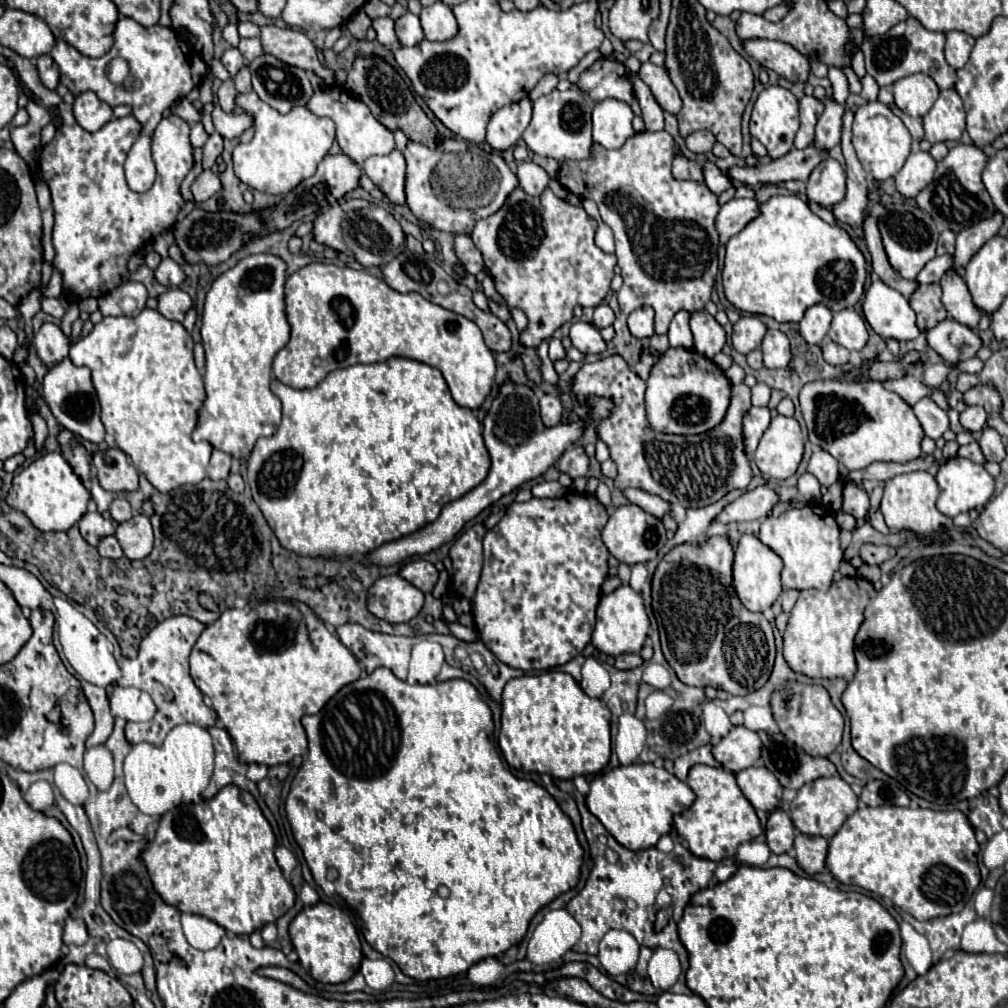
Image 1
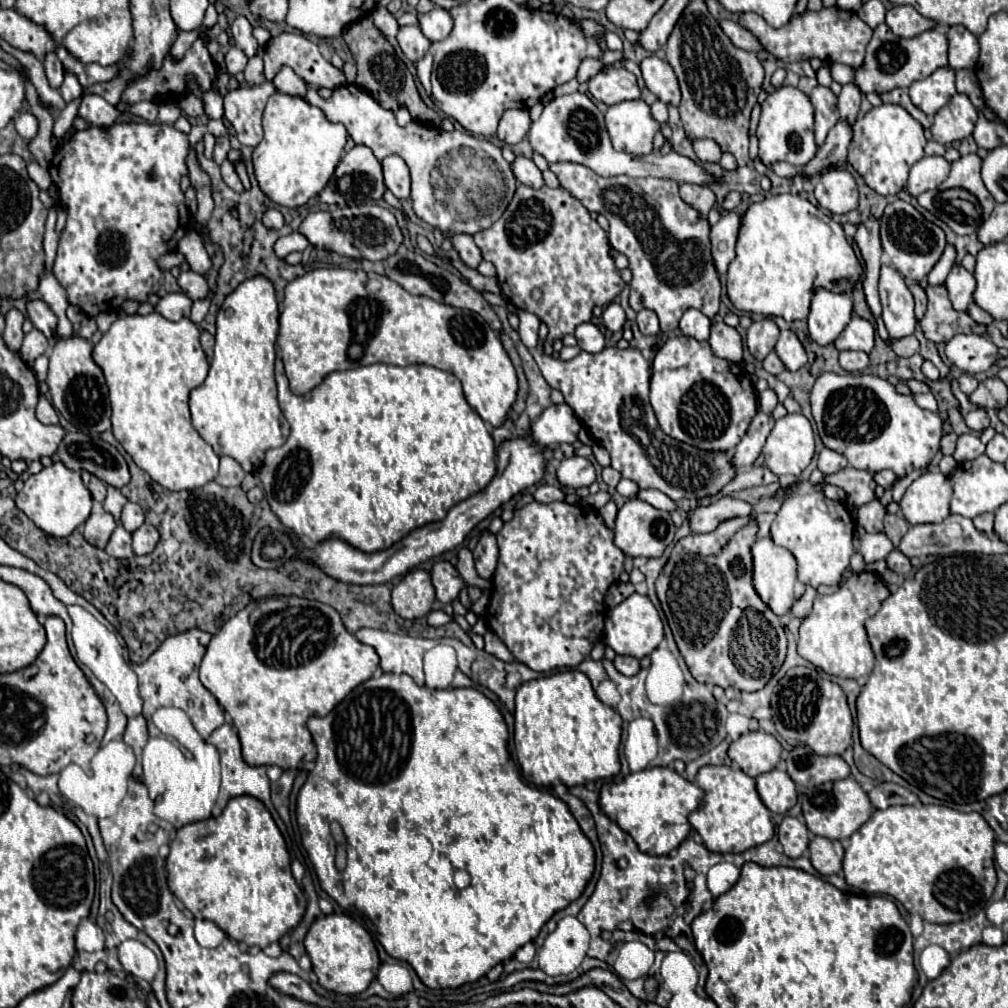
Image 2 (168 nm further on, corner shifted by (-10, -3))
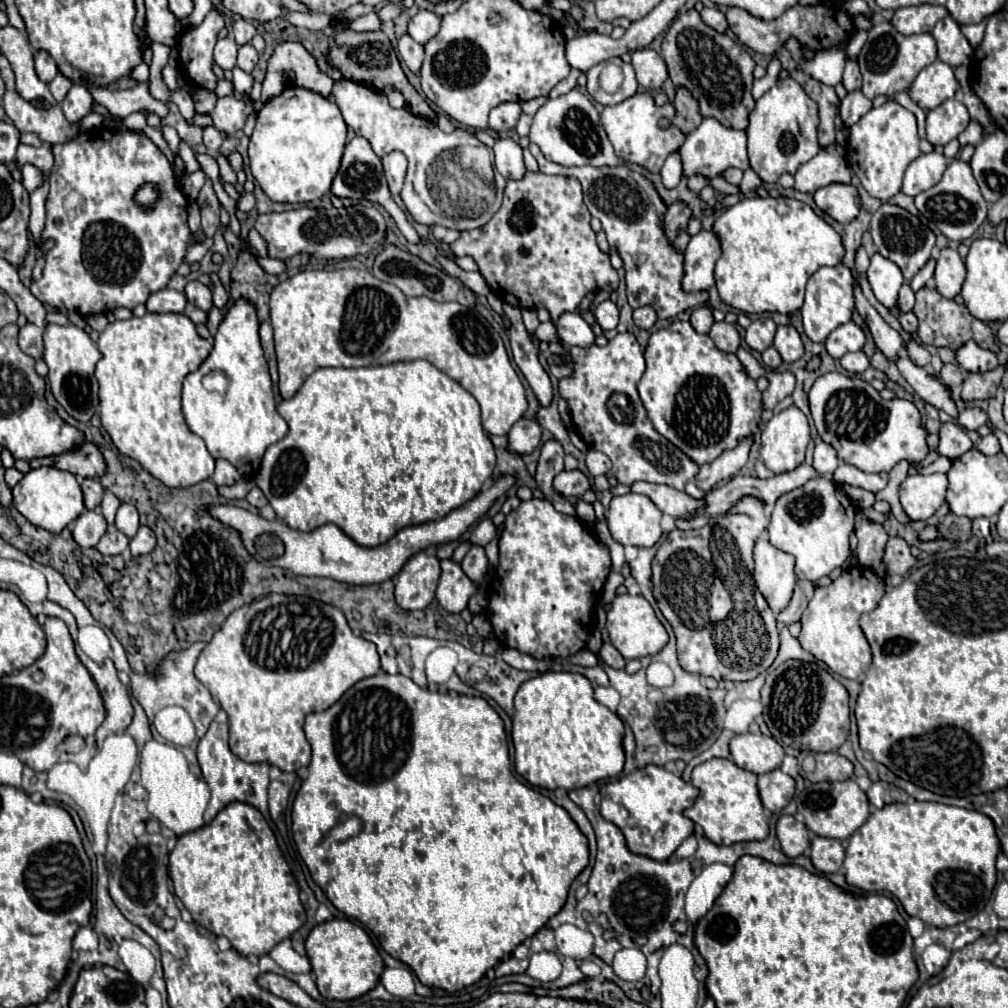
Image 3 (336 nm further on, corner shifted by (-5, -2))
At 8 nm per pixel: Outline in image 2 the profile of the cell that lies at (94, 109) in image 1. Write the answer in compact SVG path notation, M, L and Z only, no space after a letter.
M85 95L81 101L81 107L79 107L79 117L83 117L85 121L89 121L91 125L101 127L101 129L115 125L121 115L123 113L115 105L107 103L99 95Z

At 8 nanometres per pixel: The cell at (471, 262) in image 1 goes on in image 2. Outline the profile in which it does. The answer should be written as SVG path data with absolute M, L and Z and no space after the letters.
M453 235L451 241L453 241L453 247L457 249L461 261L463 261L467 267L477 269L479 263L483 261L483 255L481 255L479 247L475 245L473 237L471 237L471 235Z

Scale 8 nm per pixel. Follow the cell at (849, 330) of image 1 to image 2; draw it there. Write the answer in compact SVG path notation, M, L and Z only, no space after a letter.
M853 315L847 327L843 329L843 333L835 339L835 347L839 351L855 349L855 351L869 353L873 349L873 335L875 335L873 325L867 319Z

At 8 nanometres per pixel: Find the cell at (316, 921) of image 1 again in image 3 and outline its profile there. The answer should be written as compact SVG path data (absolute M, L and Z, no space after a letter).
M328 920L318 924L308 940L306 952L312 964L312 972L316 976L316 986L320 994L328 1000L352 1000L370 992L384 972L384 962L376 946L372 944L366 930L350 920Z

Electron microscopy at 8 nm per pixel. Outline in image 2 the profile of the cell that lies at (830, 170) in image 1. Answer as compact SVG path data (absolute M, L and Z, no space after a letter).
M831 169L817 179L815 197L831 213L849 213L859 201L857 183L847 169Z

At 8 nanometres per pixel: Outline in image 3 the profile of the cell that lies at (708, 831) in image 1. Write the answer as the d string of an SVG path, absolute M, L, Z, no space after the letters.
M714 758L692 770L692 784L700 790L692 808L684 814L694 820L714 844L736 844L746 840L764 840L768 836L768 820L756 788L756 774L738 768L732 760Z

